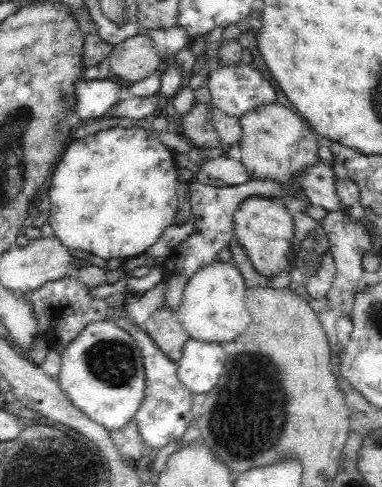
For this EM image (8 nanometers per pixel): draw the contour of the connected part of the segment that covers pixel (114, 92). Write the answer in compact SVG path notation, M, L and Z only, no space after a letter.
M110 80L78 81L76 84L77 103L75 113L84 122L109 116L120 101L122 83Z

